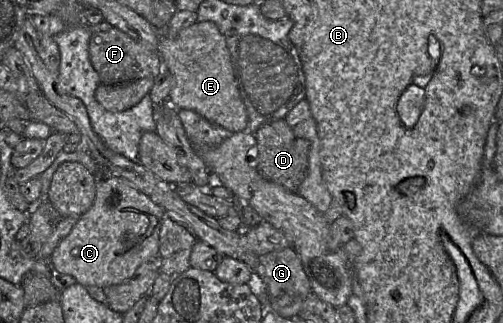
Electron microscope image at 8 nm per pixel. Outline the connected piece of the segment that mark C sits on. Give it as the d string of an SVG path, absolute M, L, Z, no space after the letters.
M107 175L96 178L96 194L93 205L76 222L68 236L56 247L50 257L55 269L71 275L77 283L85 286L106 288L121 284L133 276L144 262L159 260L159 234L166 211L154 203L148 195L119 176Z

